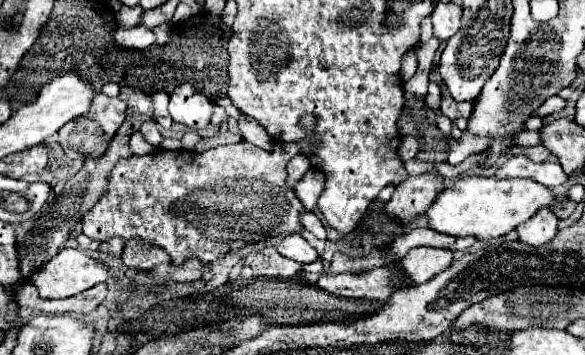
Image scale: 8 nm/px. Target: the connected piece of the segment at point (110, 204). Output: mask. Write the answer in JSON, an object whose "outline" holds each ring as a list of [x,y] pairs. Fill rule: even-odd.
{"outline":[[[307,137],[297,143],[279,143],[273,151],[265,151],[247,141],[239,141],[233,145],[207,149],[203,153],[177,149],[119,159],[111,171],[107,193],[81,221],[83,233],[99,241],[109,241],[111,237],[143,237],[163,247],[171,255],[173,265],[181,265],[189,257],[199,257],[205,263],[215,263],[227,251],[237,251],[239,247],[261,241],[267,235],[283,237],[289,233],[299,233],[303,229],[299,213],[305,211],[305,207],[297,199],[295,191],[285,185],[285,167],[295,153],[309,151],[309,147],[315,147],[317,143],[319,141],[315,141],[315,137]]]}

